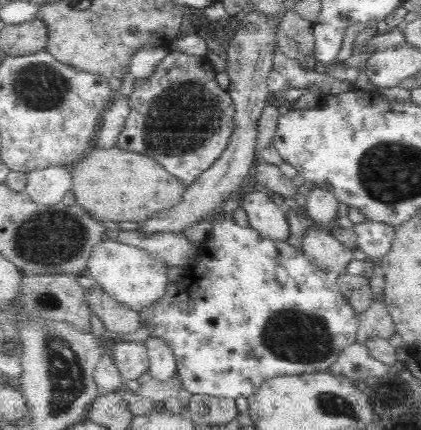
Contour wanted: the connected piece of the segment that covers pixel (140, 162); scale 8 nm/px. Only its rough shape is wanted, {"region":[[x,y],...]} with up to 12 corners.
{"region":[[92,147],[71,171],[77,205],[137,221],[188,188],[147,155]]}

